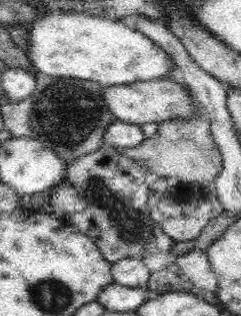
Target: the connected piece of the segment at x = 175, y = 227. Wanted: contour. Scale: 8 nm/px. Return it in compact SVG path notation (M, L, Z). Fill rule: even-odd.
M173 183L166 194L160 194L151 190L148 196L148 205L151 210L151 218L157 223L163 232L167 233L175 244L186 240L197 239L207 223L224 210L219 202L218 195L205 187L187 187Z

